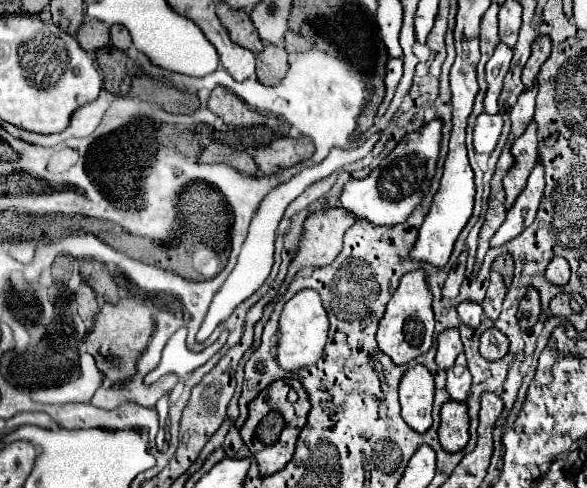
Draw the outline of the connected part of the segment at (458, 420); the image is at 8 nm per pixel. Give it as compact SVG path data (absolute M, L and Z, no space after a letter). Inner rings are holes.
M447 401L441 409L439 441L445 451L461 451L469 441L469 413L467 403Z

